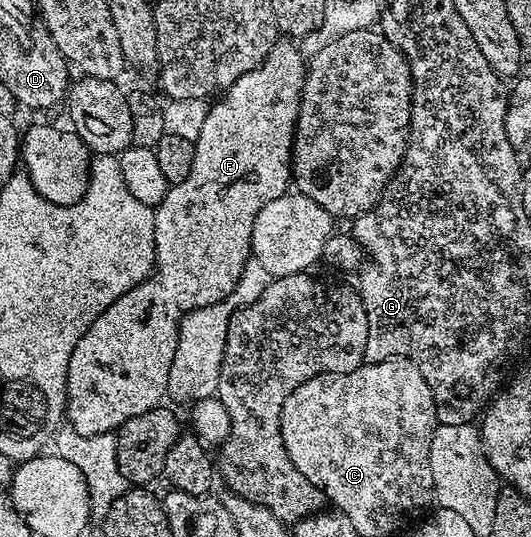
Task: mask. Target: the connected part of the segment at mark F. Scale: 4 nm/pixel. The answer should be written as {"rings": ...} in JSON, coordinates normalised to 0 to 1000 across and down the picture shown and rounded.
{"rings":[[[527,73],[518,78],[514,95],[476,132],[469,132],[446,147],[424,171],[395,197],[392,212],[386,214],[386,229],[379,229],[375,255],[365,263],[367,294],[363,296],[362,317],[356,330],[345,341],[320,346],[309,371],[288,389],[292,400],[292,499],[277,521],[267,523],[258,534],[250,534],[228,549],[145,631],[145,646],[137,646],[137,661],[130,669],[130,691],[126,693],[126,765],[122,784],[134,799],[154,812],[190,812],[194,808],[215,808],[243,780],[258,773],[273,773],[273,765],[298,762],[309,752],[315,739],[315,708],[318,706],[318,683],[326,683],[326,661],[331,646],[337,644],[337,601],[347,583],[363,575],[384,575],[388,568],[407,568],[412,561],[426,557],[446,534],[446,527],[458,510],[461,490],[473,477],[471,432],[476,426],[476,412],[492,385],[499,385],[503,374],[522,374],[524,367],[542,358],[550,343],[548,326],[548,268],[556,264],[556,223],[563,212],[563,173],[571,168],[574,140],[578,138],[578,114],[563,101],[559,82],[548,73]]]}

